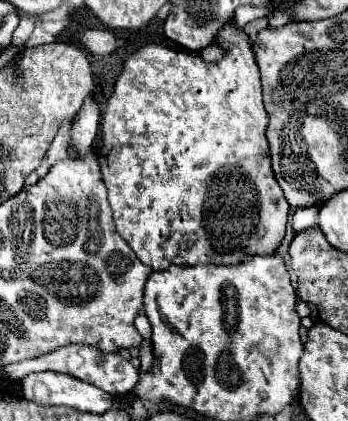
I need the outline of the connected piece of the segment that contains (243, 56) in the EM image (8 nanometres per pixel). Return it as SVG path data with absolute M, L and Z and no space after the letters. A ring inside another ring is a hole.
M232 22L218 34L218 42L220 44L224 42L228 52L216 64L204 62L198 52L170 50L166 46L142 46L140 50L136 50L124 62L124 68L122 68L118 82L116 82L116 90L112 92L112 96L108 100L106 114L102 120L102 134L104 134L102 146L104 146L104 150L100 148L98 162L102 168L104 184L108 188L108 200L110 200L112 212L114 212L116 230L130 244L134 254L156 272L162 272L162 270L170 268L172 264L180 264L180 266L184 266L184 264L186 266L198 266L198 264L230 266L230 264L246 262L252 256L270 256L278 250L278 246L284 238L284 232L286 232L290 206L288 206L288 202L282 194L282 188L278 186L274 172L272 172L272 166L270 166L270 154L268 154L268 142L266 142L268 114L266 114L264 102L262 102L260 72L256 68L252 46L248 42L248 36L244 32L238 32ZM118 106L122 106L122 110L134 110L134 118L118 118ZM138 110L146 110L146 126L138 126ZM146 146L150 146L150 170L146 170Z

